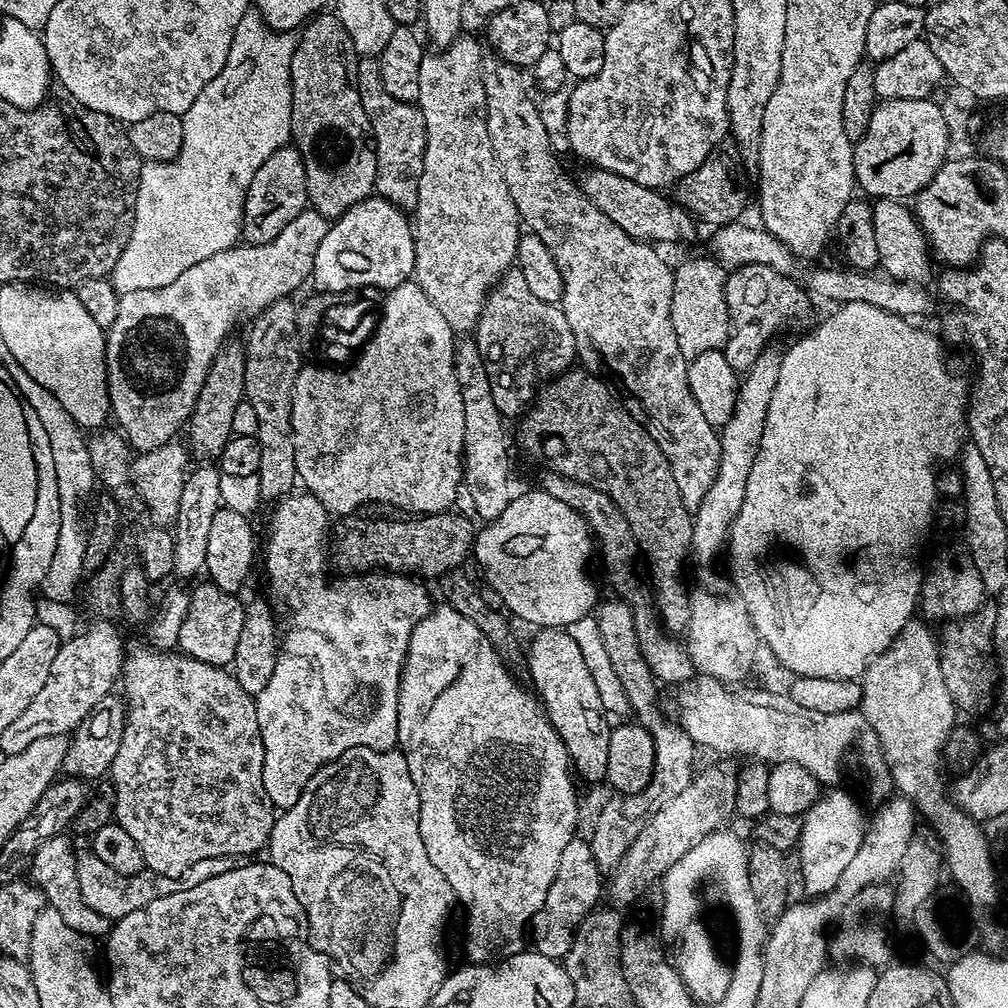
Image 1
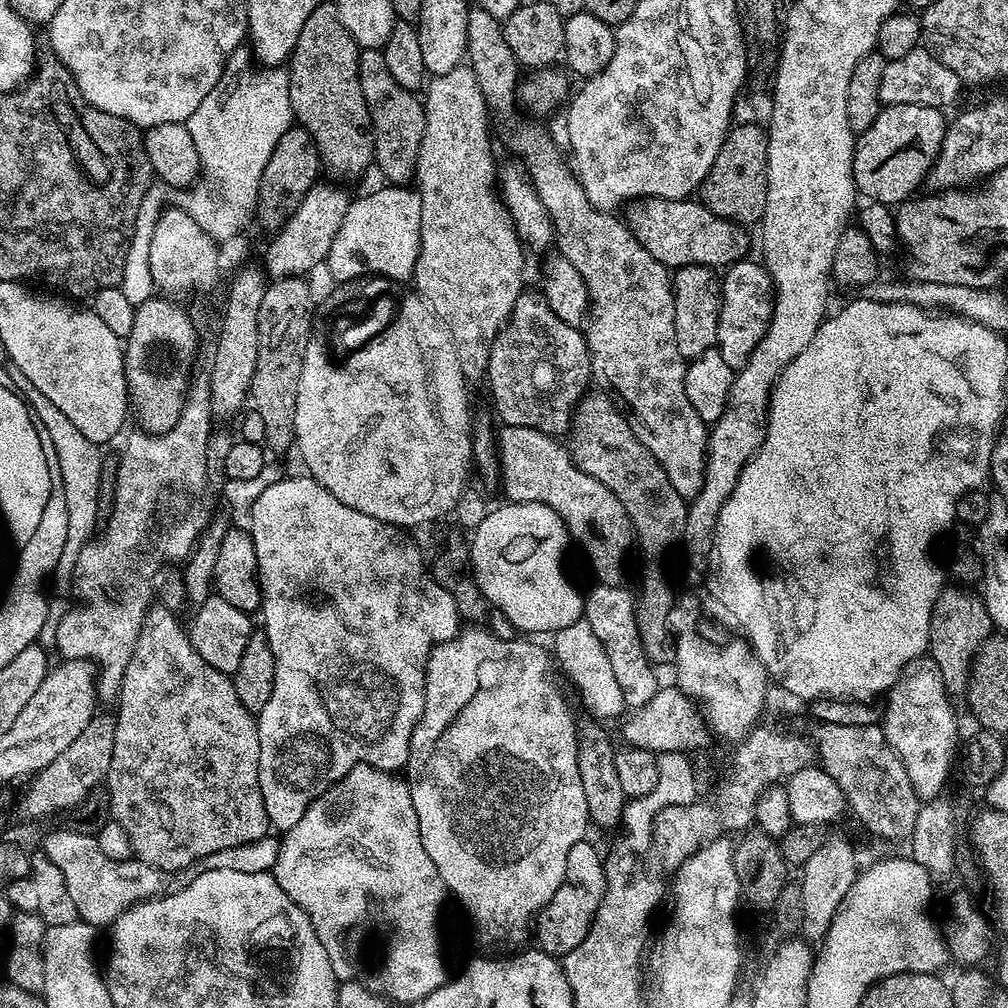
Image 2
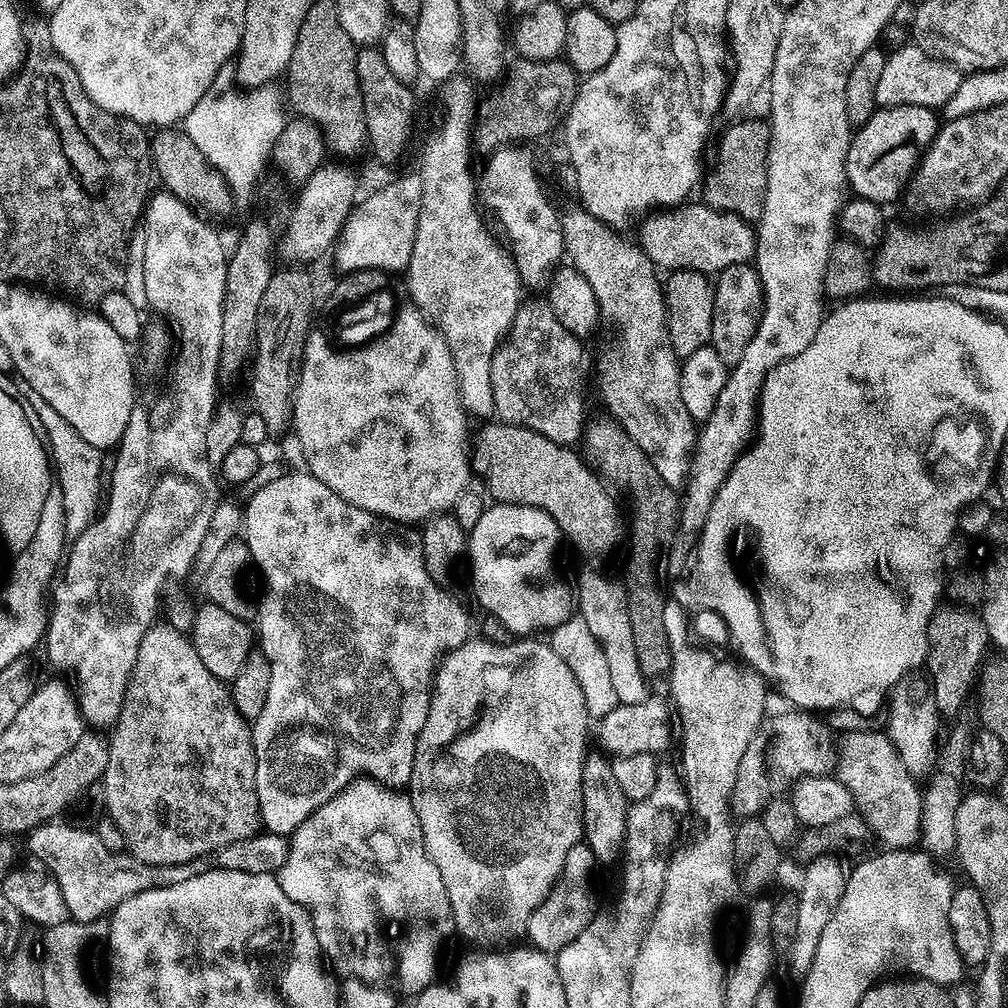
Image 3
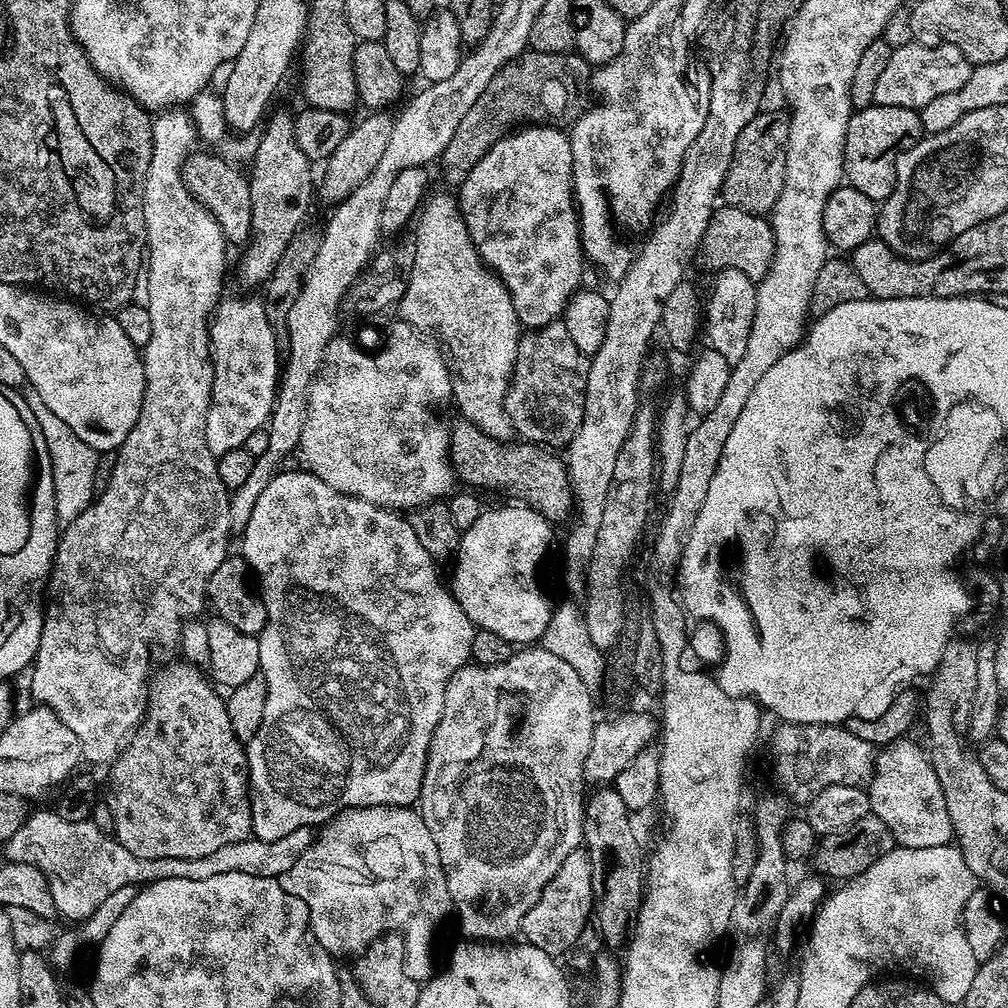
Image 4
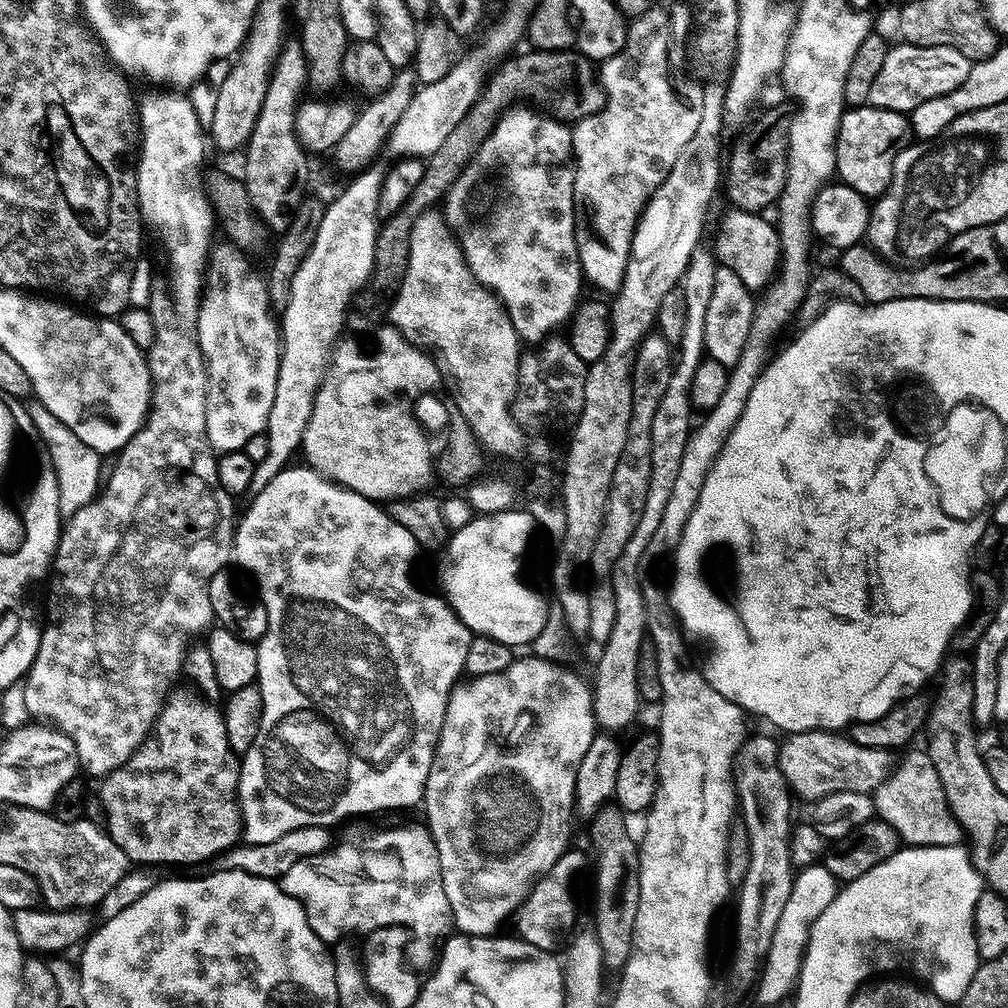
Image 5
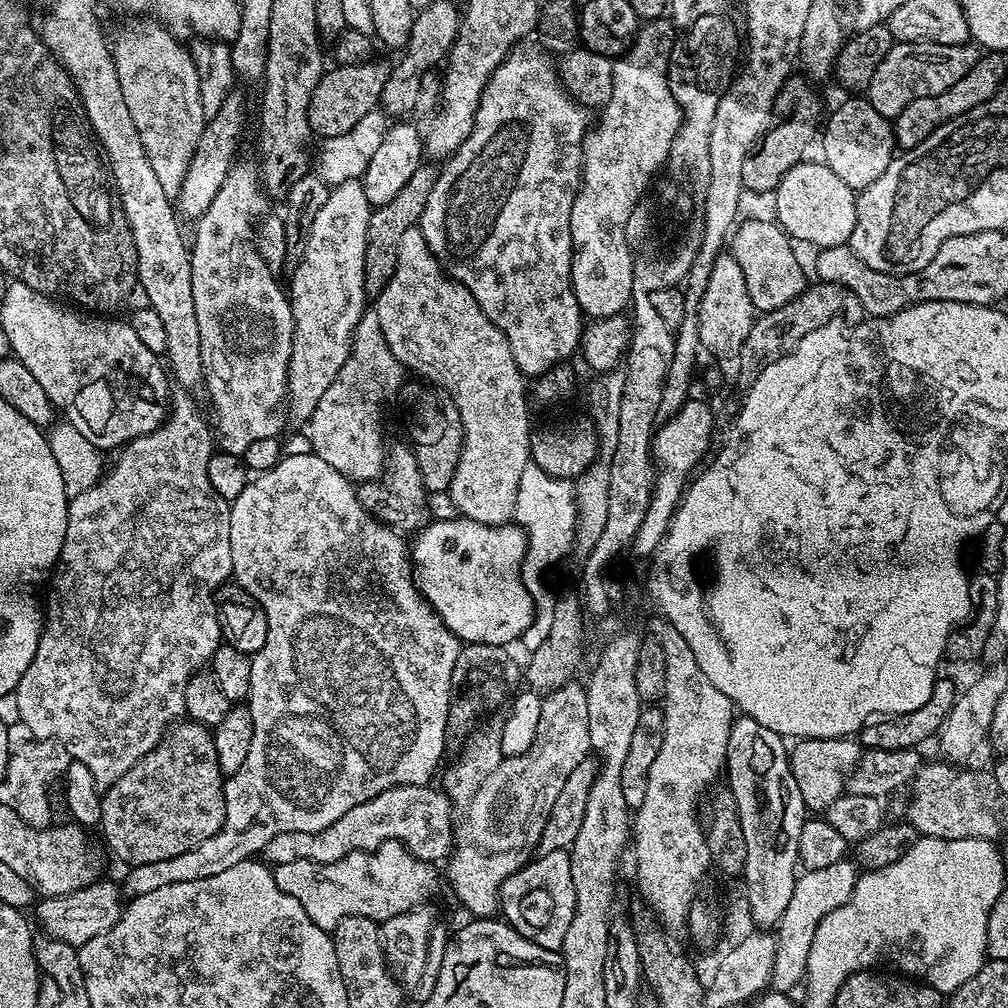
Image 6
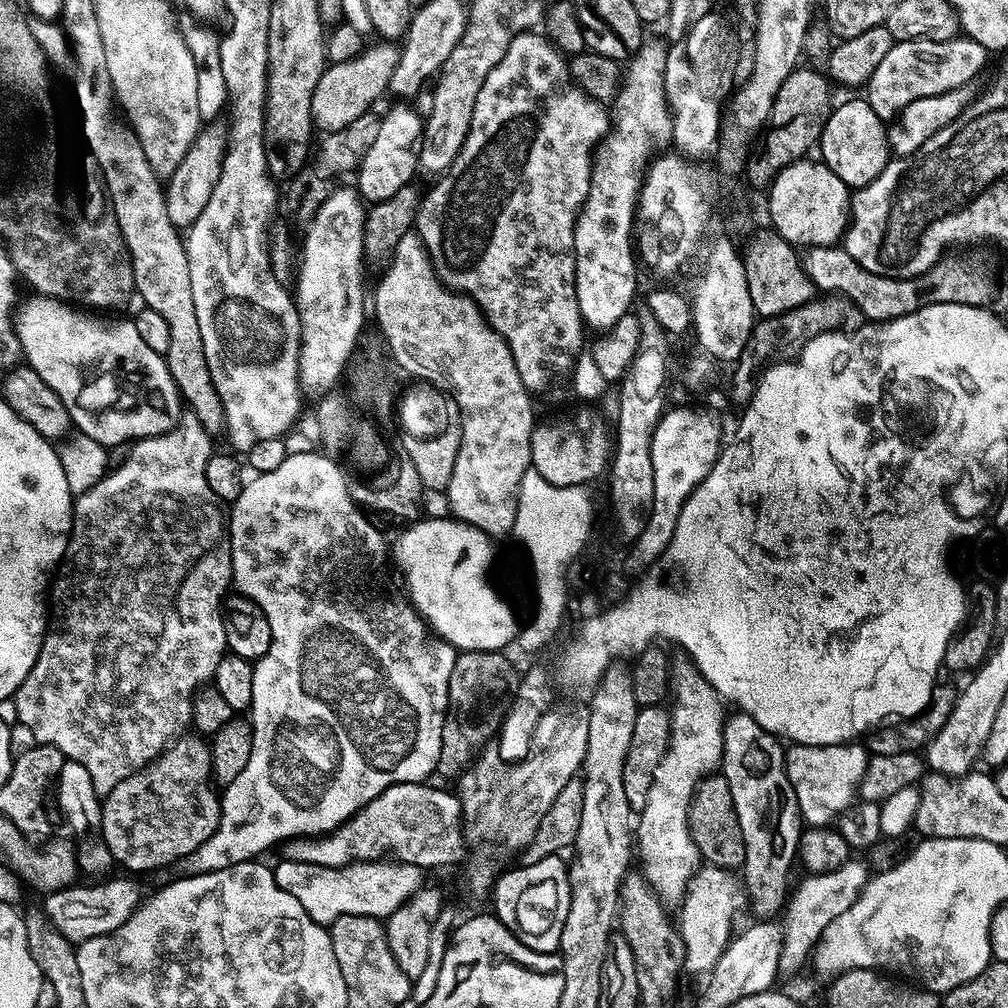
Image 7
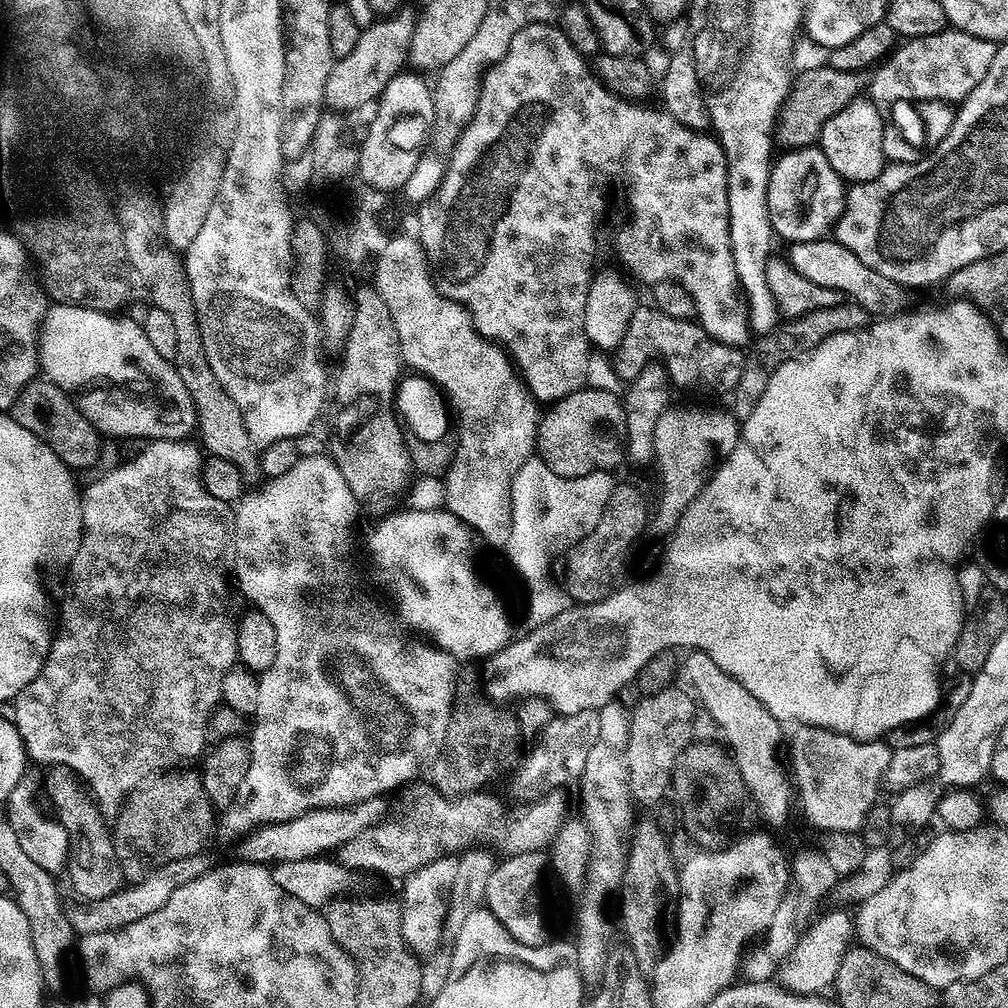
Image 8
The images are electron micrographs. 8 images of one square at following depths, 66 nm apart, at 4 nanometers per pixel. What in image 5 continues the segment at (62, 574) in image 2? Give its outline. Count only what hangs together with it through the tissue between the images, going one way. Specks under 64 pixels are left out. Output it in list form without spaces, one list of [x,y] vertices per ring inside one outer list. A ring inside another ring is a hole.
[[[29,399],[26,407],[34,426],[38,430],[38,434],[42,438],[44,448],[48,452],[52,469],[56,475],[58,490],[60,491],[58,494],[60,515],[64,518],[73,516],[82,506],[86,506],[93,500],[101,487],[101,453],[94,451],[90,446],[86,446],[86,442],[82,442],[82,438],[78,438],[78,434],[74,434],[74,430],[70,430],[70,426],[58,422],[58,418],[54,418],[54,414],[50,414],[50,410],[46,410],[46,406],[42,406],[40,400]]]

